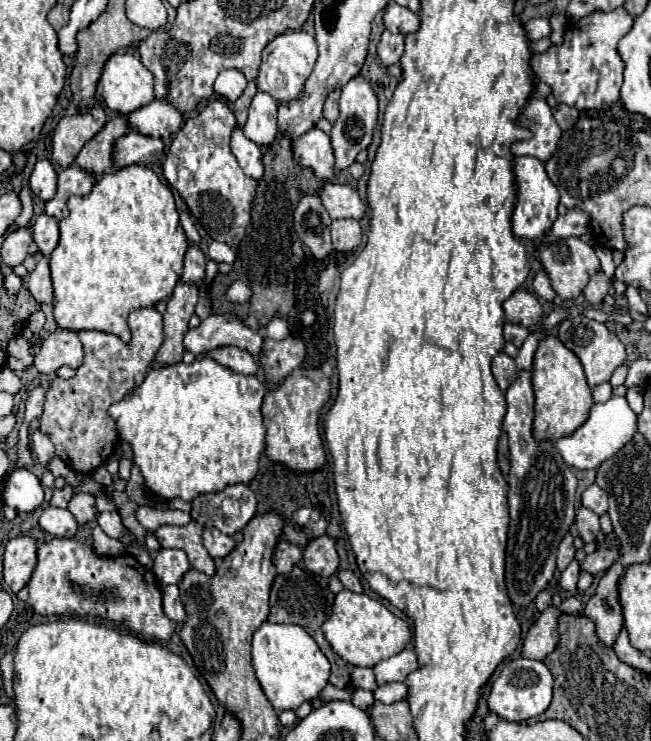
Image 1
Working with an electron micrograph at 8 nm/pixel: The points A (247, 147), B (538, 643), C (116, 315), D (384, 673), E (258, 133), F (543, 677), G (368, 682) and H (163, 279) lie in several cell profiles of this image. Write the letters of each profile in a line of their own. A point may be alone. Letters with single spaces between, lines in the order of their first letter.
A
B
C H
D
E
F
G

